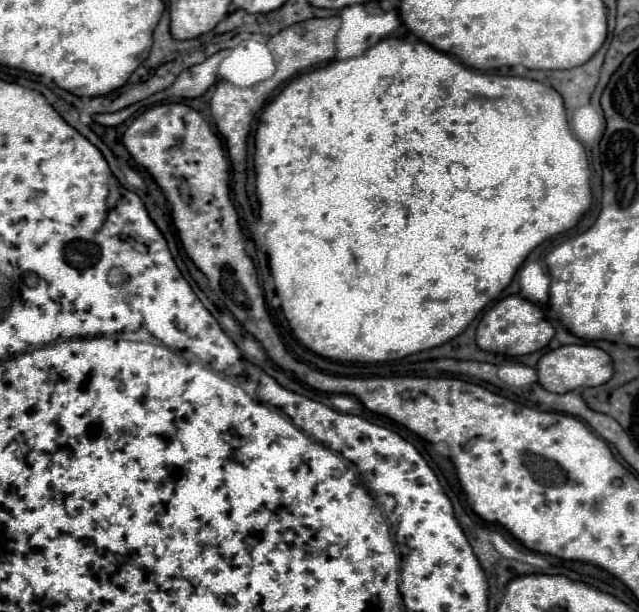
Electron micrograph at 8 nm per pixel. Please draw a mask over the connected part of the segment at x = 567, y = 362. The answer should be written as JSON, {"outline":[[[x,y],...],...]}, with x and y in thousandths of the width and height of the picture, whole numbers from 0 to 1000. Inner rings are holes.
{"outline":[[[876,565],[870,572],[861,572],[854,575],[842,598],[839,598],[839,608],[842,608],[842,624],[848,634],[854,634],[858,641],[870,641],[870,644],[879,644],[879,641],[892,641],[905,631],[939,631],[945,624],[951,624],[958,618],[958,585],[933,569],[933,565]]]}

